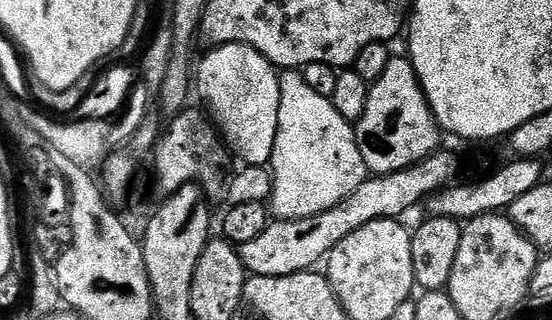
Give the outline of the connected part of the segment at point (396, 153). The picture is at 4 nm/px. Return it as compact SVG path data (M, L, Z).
M390 56L387 67L383 70L383 75L379 75L379 79L370 84L367 95L367 111L363 111L363 115L355 123L355 132L359 155L363 155L365 168L373 175L403 171L407 167L427 160L432 153L438 152L440 145L437 144L440 143L441 137L443 138L443 133L433 118L429 101L425 97L424 91L421 90L417 72L408 56Z

